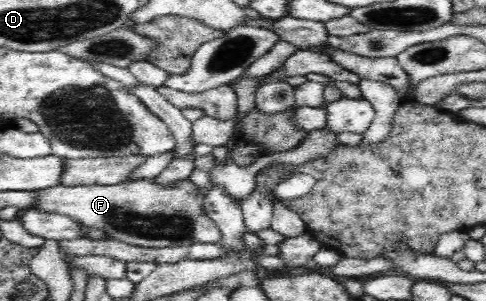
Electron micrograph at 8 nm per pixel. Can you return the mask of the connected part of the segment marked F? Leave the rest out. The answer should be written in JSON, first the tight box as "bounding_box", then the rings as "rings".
{"bounding_box":[34,179,222,247],"rings":[[[129,179],[115,185],[56,185],[40,189],[36,193],[34,207],[47,213],[60,213],[73,217],[85,226],[97,228],[107,236],[134,246],[143,247],[181,247],[194,243],[220,243],[222,235],[216,223],[206,216],[203,209],[203,200],[207,193],[201,193],[191,180],[175,181],[171,187],[163,187],[154,182],[154,179]]]}

